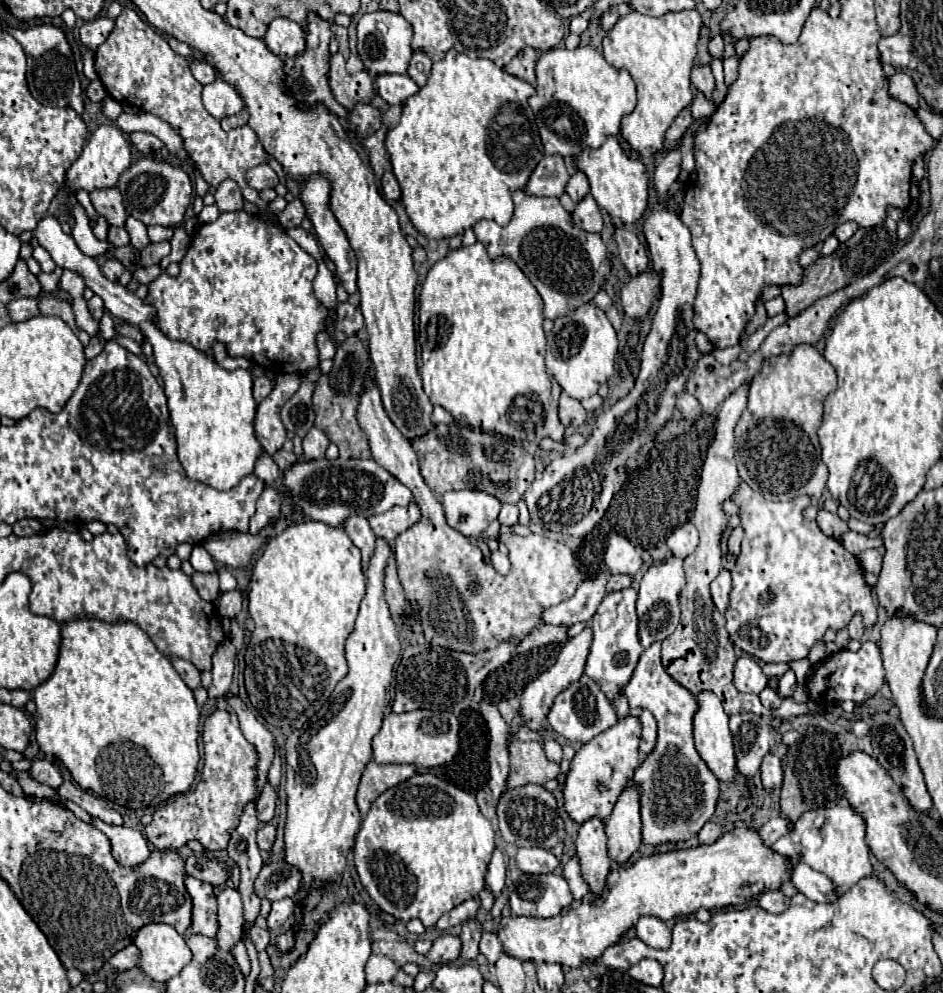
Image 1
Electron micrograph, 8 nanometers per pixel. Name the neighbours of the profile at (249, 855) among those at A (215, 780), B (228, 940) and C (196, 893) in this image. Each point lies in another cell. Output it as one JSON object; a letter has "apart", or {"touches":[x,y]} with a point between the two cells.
{"A":{"touches":[238,822]},"B":{"touches":[242,906]},"C":"apart"}

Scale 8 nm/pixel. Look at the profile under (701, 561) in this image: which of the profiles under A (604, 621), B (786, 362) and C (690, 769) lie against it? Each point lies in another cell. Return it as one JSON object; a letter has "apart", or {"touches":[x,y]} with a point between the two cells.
{"A":"apart","B":{"touches":[735,436]},"C":{"touches":[670,674]}}

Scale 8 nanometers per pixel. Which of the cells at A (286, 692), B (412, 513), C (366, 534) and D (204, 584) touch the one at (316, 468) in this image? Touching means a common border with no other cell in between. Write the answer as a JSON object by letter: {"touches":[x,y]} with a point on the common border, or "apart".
{"A":{"touches":[322,522]},"B":{"touches":[390,508]},"C":{"touches":[355,515]},"D":"apart"}

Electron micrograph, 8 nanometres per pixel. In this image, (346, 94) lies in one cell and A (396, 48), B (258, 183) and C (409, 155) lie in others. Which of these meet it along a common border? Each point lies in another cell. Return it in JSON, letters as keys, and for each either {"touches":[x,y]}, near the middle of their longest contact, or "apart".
{"A":{"touches":[369,73]},"B":"apart","C":"apart"}

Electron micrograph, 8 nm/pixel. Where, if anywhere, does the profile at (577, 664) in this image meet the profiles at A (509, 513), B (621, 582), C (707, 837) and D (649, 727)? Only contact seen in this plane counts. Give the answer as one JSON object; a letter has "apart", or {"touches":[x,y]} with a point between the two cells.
{"A":"apart","B":"apart","C":"apart","D":"apart"}

